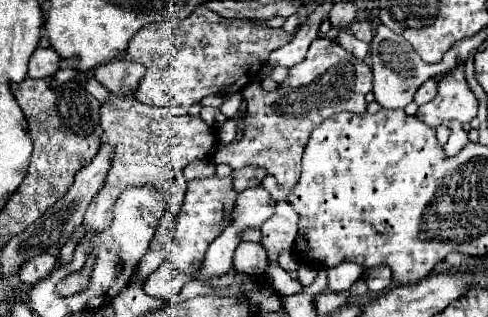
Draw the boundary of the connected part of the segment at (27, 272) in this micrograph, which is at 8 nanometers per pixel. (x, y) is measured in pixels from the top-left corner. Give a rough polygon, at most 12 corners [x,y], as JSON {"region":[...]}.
{"region":[[40,254],[20,268],[20,280],[36,284],[50,276],[56,258]]}

